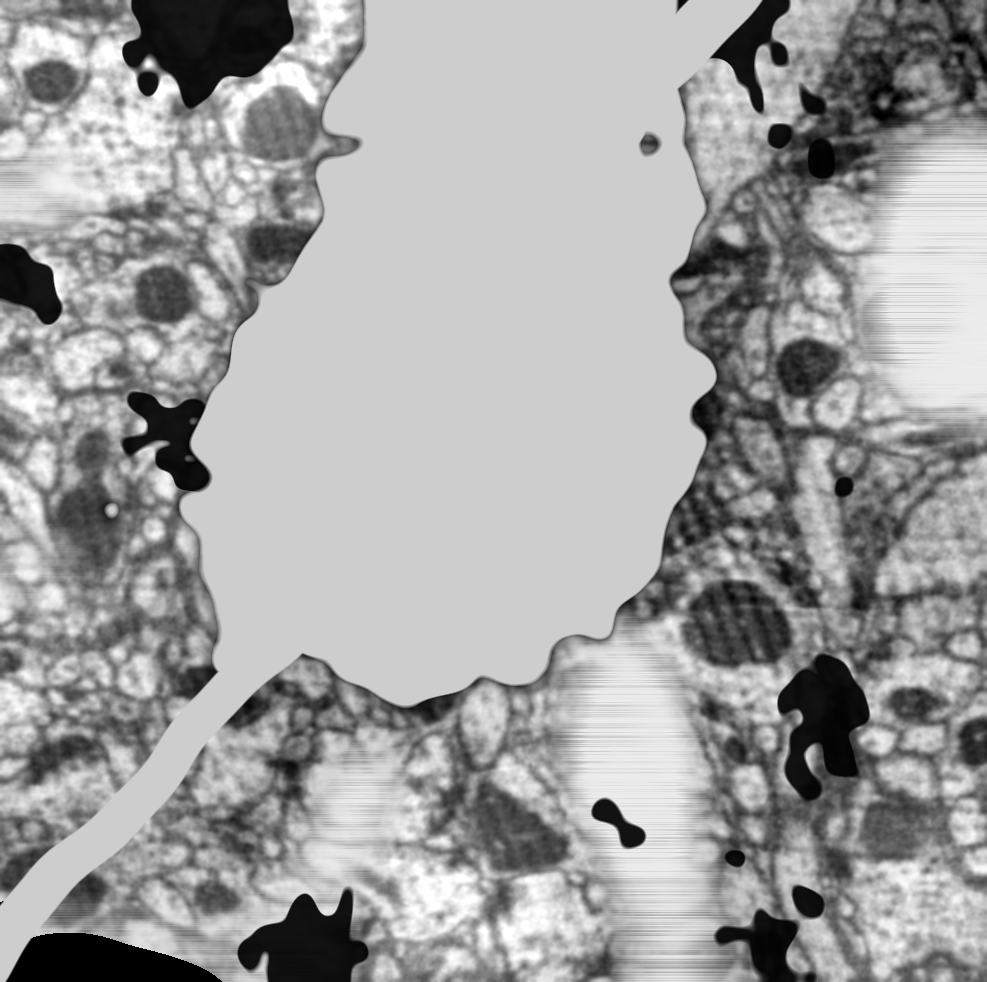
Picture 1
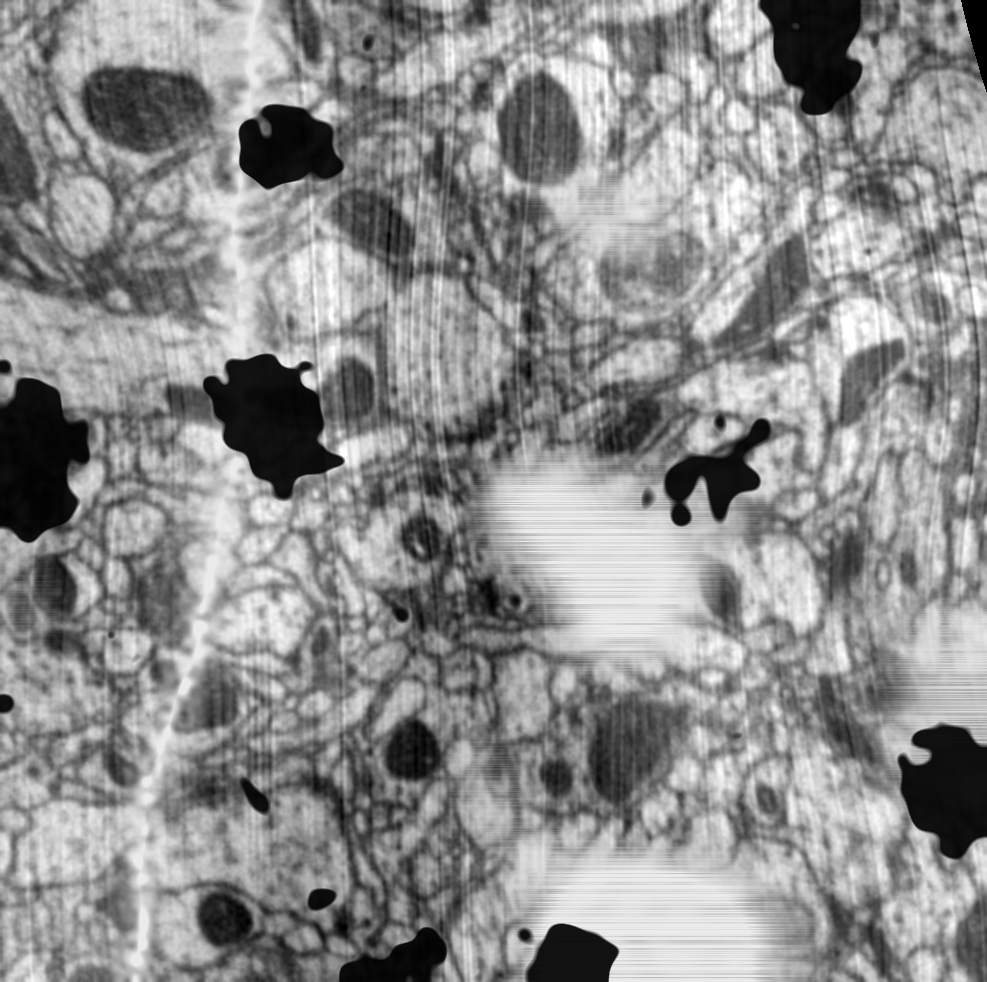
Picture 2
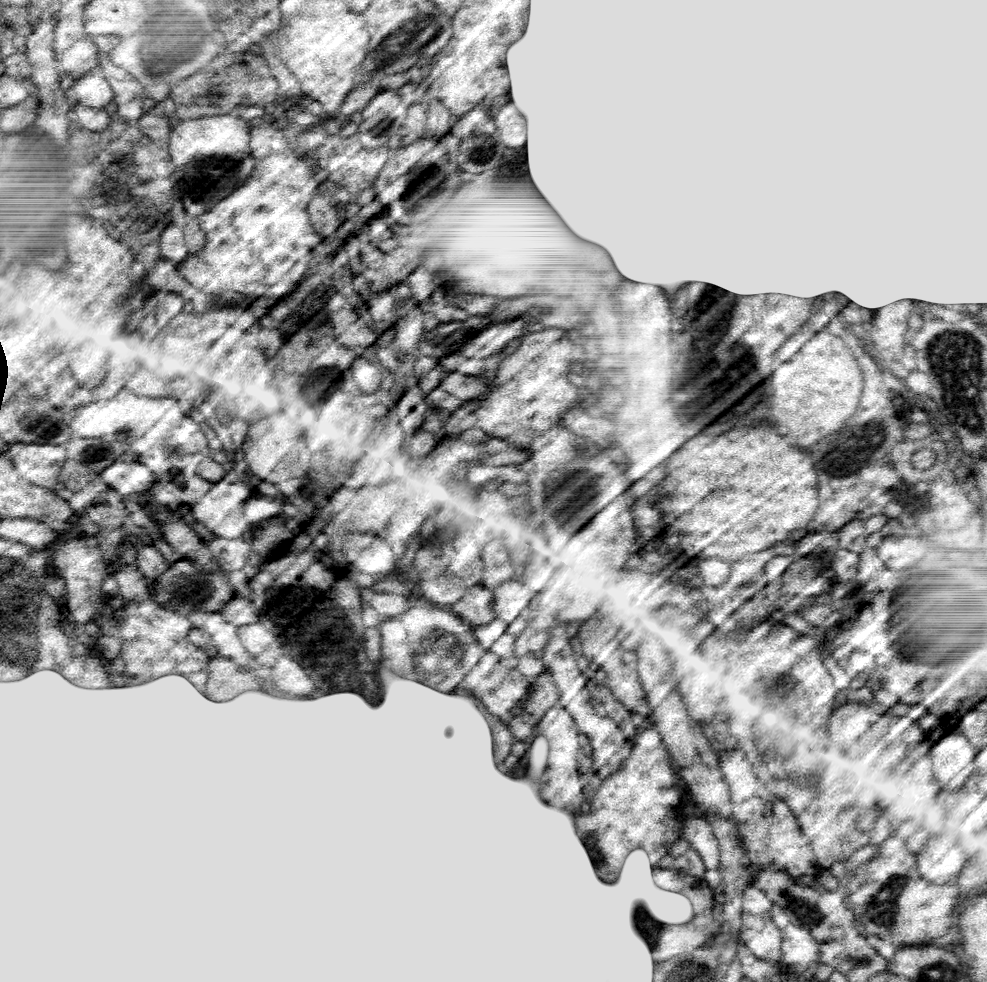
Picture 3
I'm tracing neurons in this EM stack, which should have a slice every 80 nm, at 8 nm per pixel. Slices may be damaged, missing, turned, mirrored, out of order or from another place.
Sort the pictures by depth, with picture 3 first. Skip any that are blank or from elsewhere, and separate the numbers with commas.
3, 2, 1

